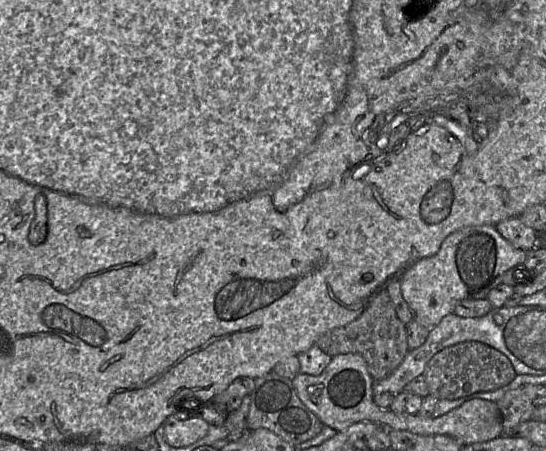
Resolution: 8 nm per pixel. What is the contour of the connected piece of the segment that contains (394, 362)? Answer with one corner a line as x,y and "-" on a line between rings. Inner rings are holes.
386,290
377,293
357,319
323,334
315,345
331,357
348,353
361,355
374,381
389,376
401,364
409,351
406,325
398,318

